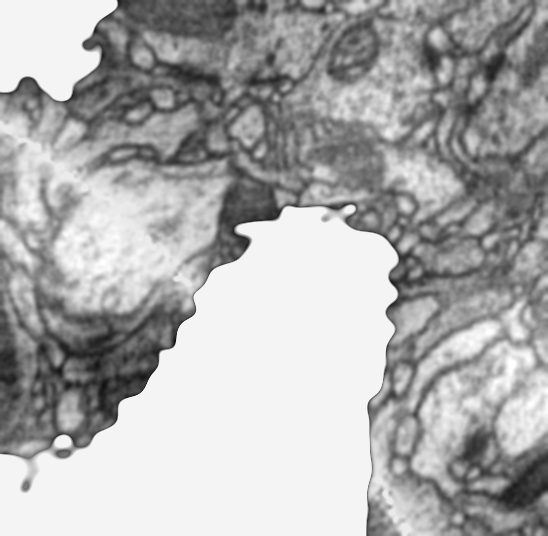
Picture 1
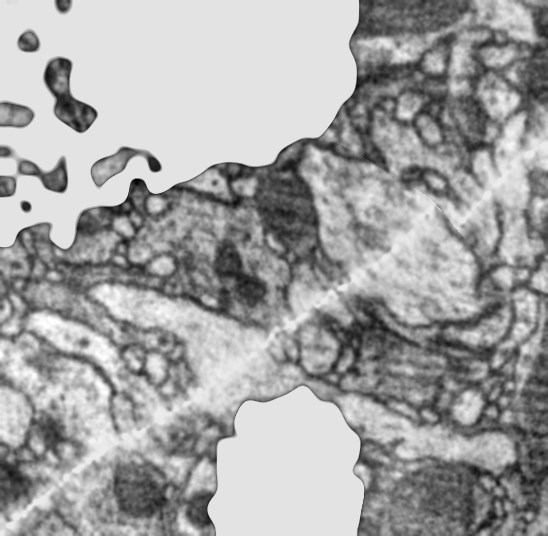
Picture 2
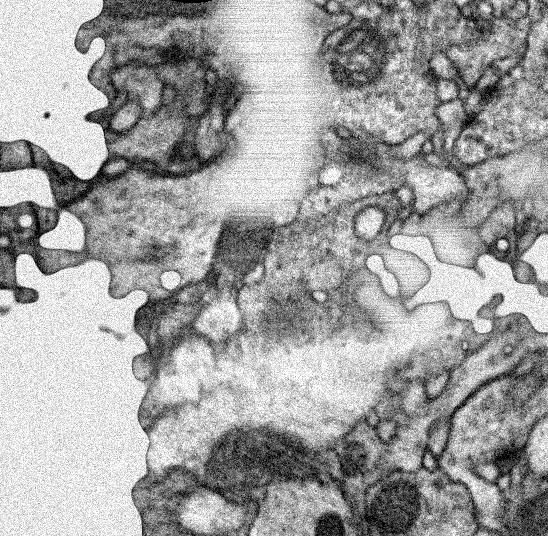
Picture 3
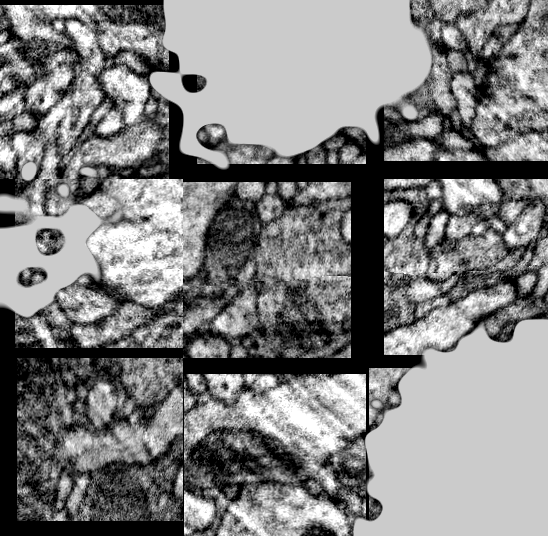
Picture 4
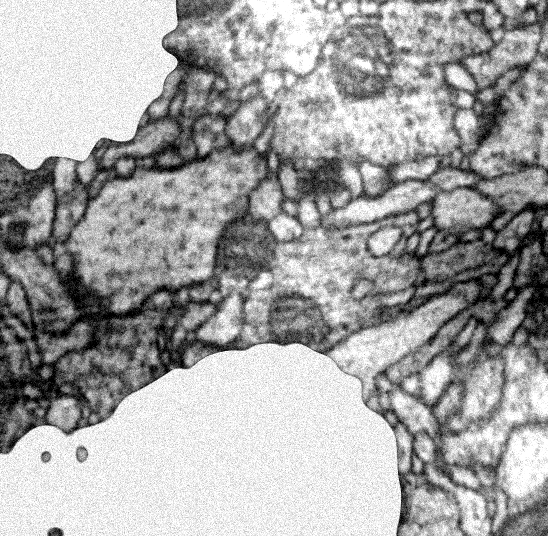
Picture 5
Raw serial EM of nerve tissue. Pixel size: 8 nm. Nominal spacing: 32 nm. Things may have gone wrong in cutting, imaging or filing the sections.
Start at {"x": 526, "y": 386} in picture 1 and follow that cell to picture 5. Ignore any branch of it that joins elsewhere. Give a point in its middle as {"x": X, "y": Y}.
{"x": 531, "y": 458}

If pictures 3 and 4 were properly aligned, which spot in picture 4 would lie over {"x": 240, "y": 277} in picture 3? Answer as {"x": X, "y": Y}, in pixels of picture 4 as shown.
{"x": 232, "y": 273}

